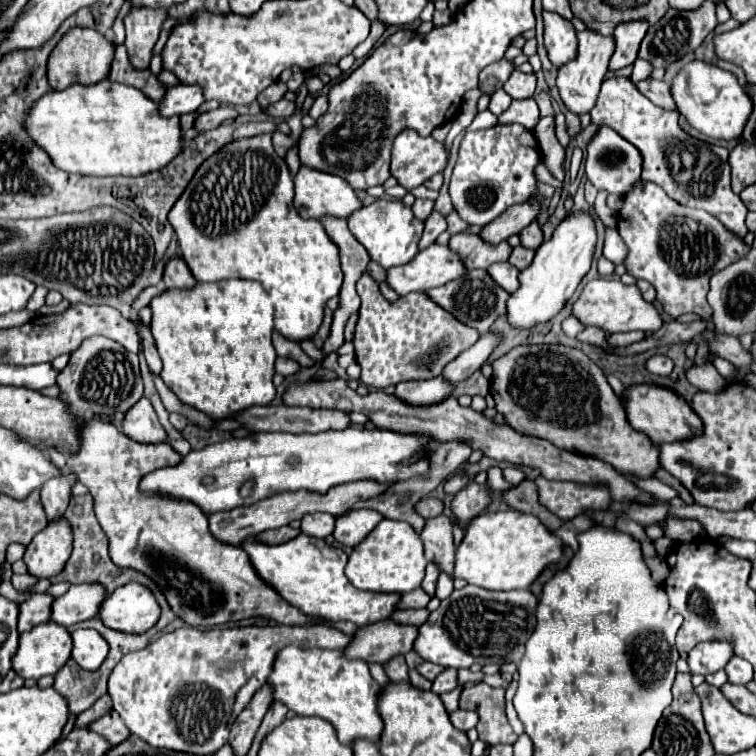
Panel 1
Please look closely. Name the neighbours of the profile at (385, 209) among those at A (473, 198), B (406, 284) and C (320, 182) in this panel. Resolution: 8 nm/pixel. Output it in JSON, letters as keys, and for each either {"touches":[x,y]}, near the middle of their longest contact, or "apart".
{"A":"apart","B":{"touches":[405,262]},"C":{"touches":[354,211]}}

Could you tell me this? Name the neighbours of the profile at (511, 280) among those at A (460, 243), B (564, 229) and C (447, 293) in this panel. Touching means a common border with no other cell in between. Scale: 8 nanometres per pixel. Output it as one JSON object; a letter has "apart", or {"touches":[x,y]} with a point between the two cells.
{"A":{"touches":[497,262]},"B":{"touches":[519,282]},"C":{"touches":[495,282]}}

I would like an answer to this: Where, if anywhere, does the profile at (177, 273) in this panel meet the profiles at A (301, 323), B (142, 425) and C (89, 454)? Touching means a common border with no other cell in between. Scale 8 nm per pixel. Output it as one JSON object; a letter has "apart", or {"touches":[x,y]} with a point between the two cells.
{"A":{"touches":[187,267]},"B":"apart","C":"apart"}

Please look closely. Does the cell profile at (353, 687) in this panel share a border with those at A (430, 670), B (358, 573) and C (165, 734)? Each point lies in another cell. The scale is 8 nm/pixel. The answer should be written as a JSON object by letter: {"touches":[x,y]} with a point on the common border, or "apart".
{"A":"apart","B":"apart","C":{"touches":[301,647]}}

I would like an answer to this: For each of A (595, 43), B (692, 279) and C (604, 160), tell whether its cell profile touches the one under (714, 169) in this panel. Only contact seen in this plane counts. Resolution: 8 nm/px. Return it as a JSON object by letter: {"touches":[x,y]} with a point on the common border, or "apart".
{"A":{"touches":[597,96]},"B":{"touches":[692,207]},"C":{"touches":[627,141]}}

